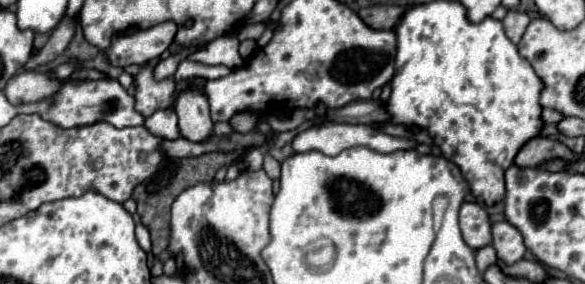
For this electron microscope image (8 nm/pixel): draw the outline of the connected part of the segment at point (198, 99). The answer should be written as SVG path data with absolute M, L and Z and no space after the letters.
M198 79L194 87L182 91L174 103L174 111L178 115L180 135L184 139L194 139L194 143L208 139L212 135L212 129L214 129L214 123L210 119L208 99L200 89L202 81L204 79Z

